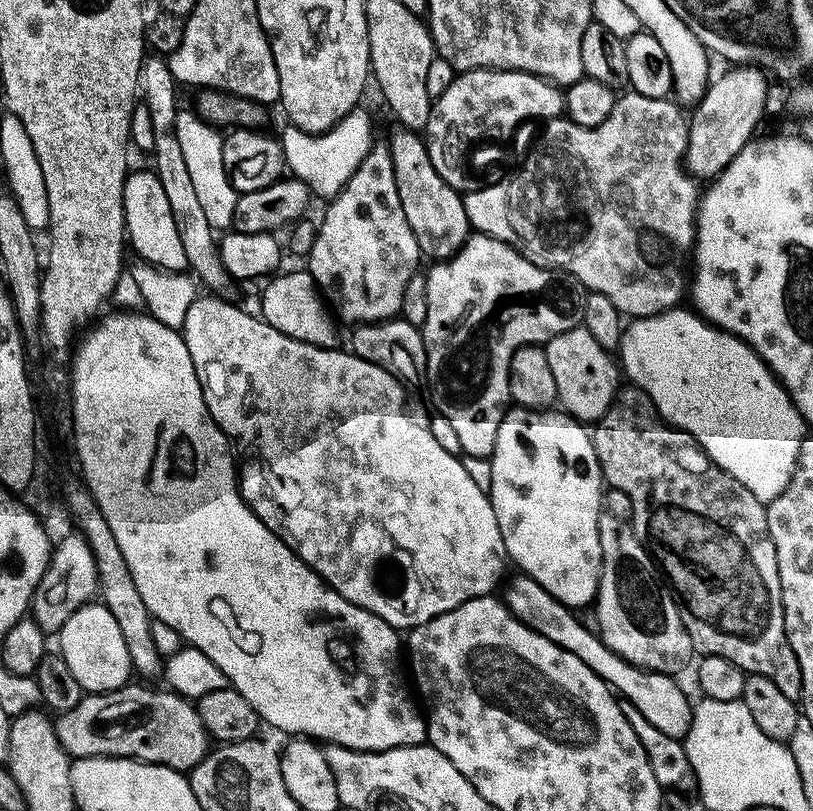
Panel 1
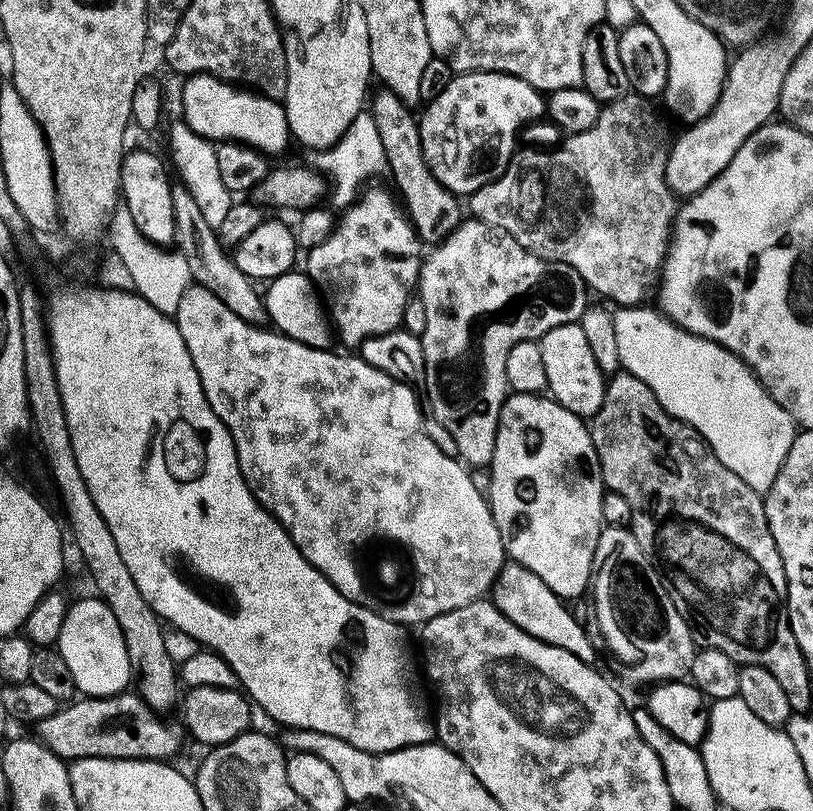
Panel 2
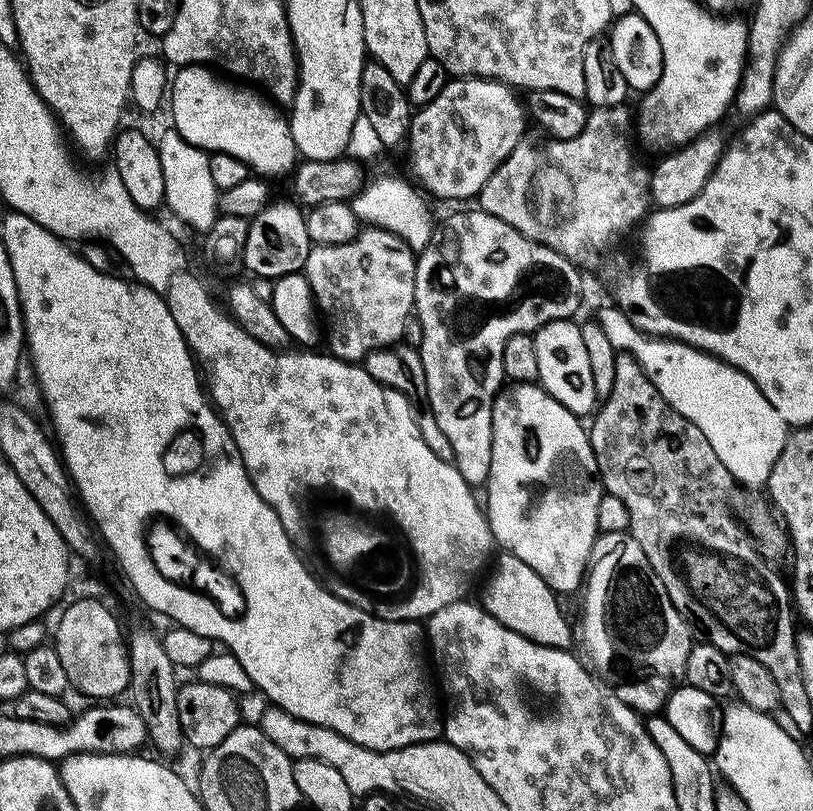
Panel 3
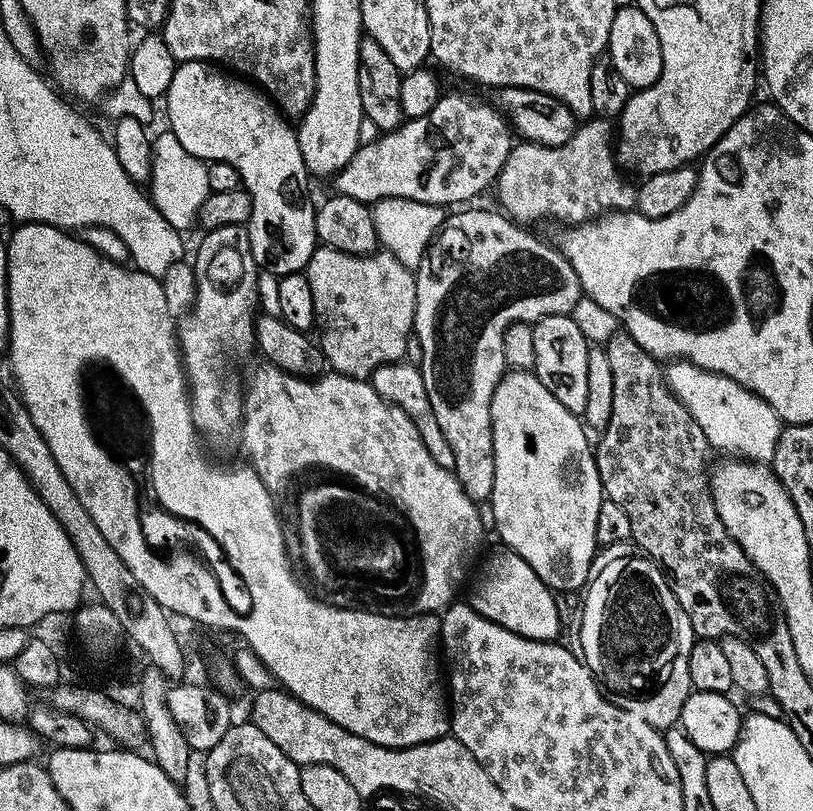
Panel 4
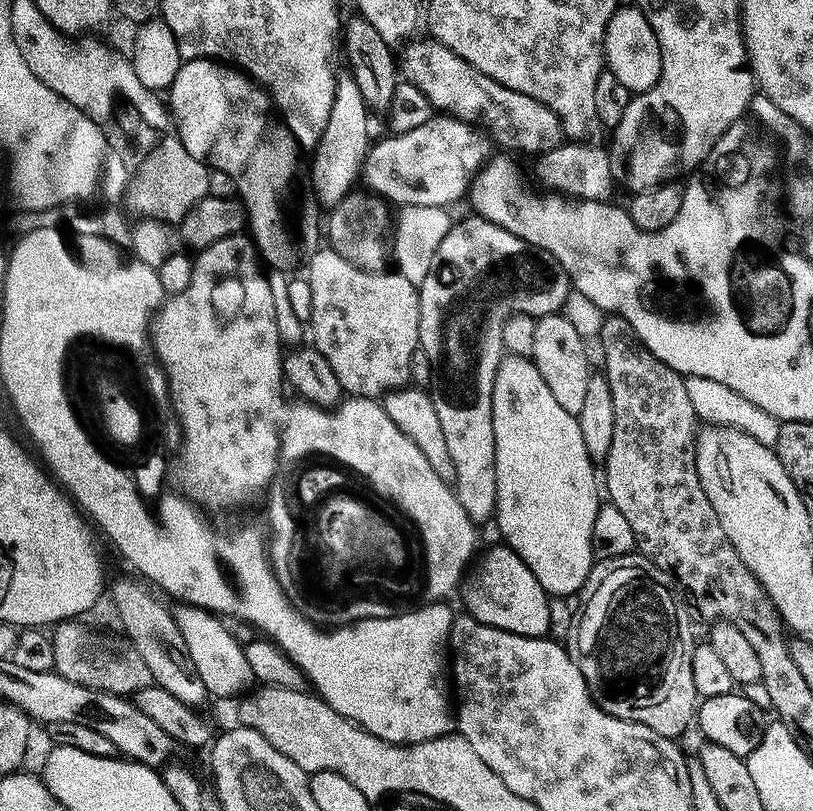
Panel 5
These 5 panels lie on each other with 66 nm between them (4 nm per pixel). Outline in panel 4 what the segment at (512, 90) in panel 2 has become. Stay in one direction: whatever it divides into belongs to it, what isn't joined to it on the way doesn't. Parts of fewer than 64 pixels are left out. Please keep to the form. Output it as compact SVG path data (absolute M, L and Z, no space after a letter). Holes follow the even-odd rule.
M460 92L441 95L424 117L405 119L393 132L369 141L374 168L372 196L376 200L401 196L414 202L464 206L479 192L493 187L510 150L514 132L510 120L492 104Z

